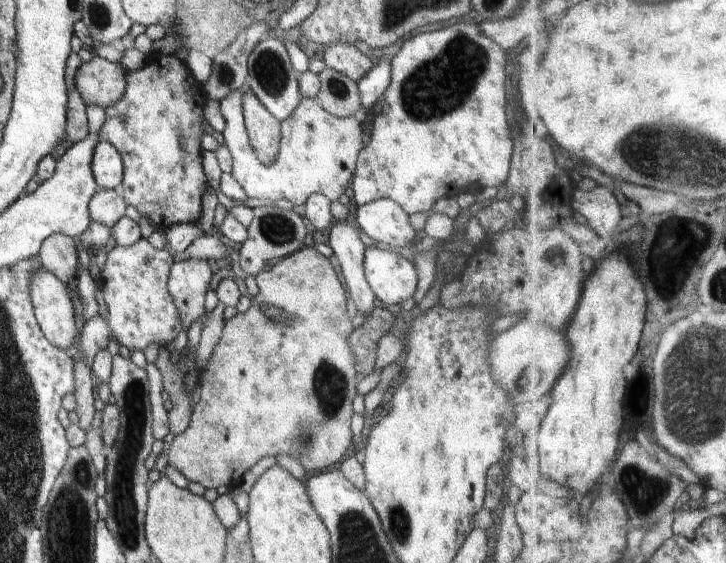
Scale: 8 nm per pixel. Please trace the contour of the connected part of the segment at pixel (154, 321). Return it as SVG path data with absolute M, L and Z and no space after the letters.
M140 237L134 246L115 246L113 250L107 253L107 260L102 268L101 282L103 285L103 298L108 308L108 316L102 318L100 313L92 318L92 322L88 322L80 330L78 339L78 350L84 356L84 362L88 366L92 366L92 359L108 346L110 340L116 340L118 344L123 344L128 350L143 350L150 344L159 344L166 346L170 342L174 342L174 338L180 334L182 330L182 321L178 308L174 306L174 300L168 294L169 272L172 268L173 254L168 250L156 250L148 239Z

